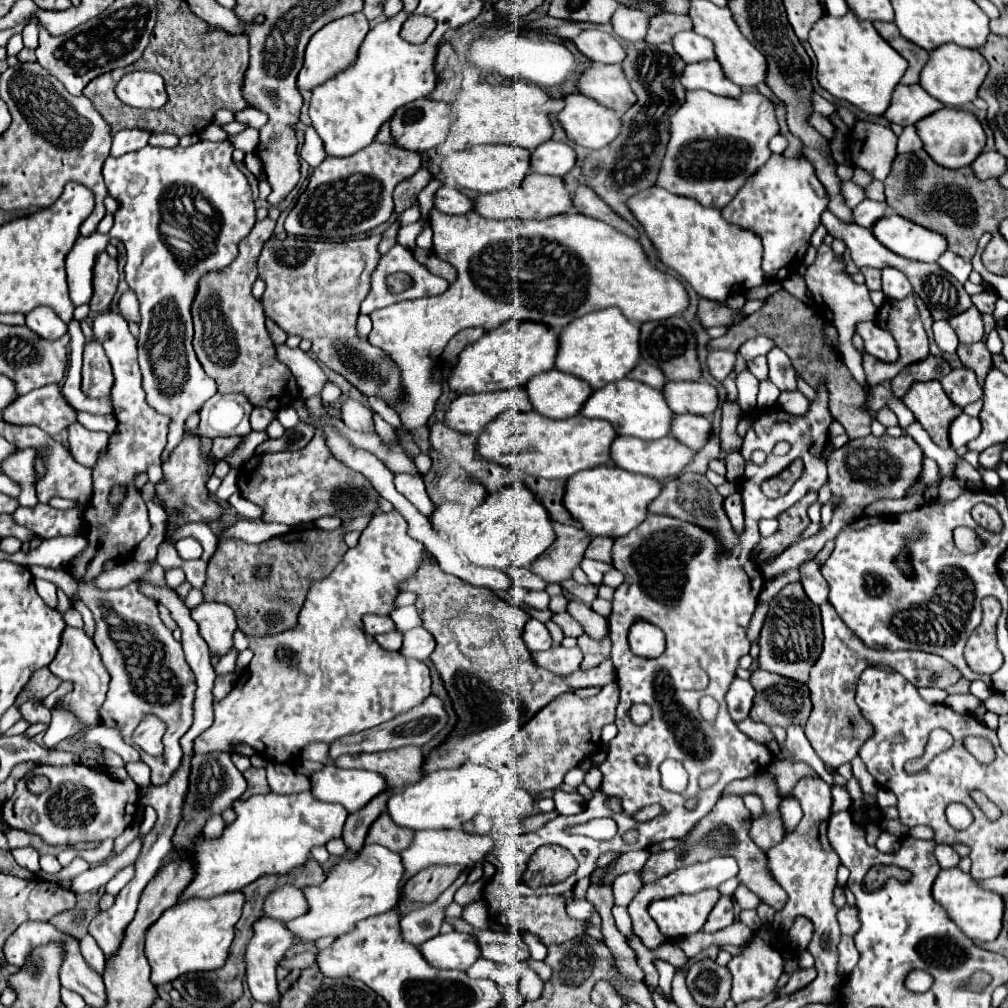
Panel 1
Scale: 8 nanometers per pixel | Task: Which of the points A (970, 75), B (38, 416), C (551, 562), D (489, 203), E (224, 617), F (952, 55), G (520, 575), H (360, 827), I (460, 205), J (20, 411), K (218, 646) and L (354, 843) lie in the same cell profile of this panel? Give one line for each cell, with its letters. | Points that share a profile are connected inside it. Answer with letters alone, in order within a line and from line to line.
A F
B J
C
D
E K
G
H L
I

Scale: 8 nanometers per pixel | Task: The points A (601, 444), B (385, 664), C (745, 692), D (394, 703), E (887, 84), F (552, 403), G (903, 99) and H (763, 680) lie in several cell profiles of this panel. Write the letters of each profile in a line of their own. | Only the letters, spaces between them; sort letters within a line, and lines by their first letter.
A
B D
C
E
F
G
H

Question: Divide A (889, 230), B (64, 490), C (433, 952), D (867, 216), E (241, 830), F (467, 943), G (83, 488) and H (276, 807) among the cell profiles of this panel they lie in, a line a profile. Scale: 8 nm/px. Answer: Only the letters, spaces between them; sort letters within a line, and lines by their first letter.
A
B G
C F
D
E H

